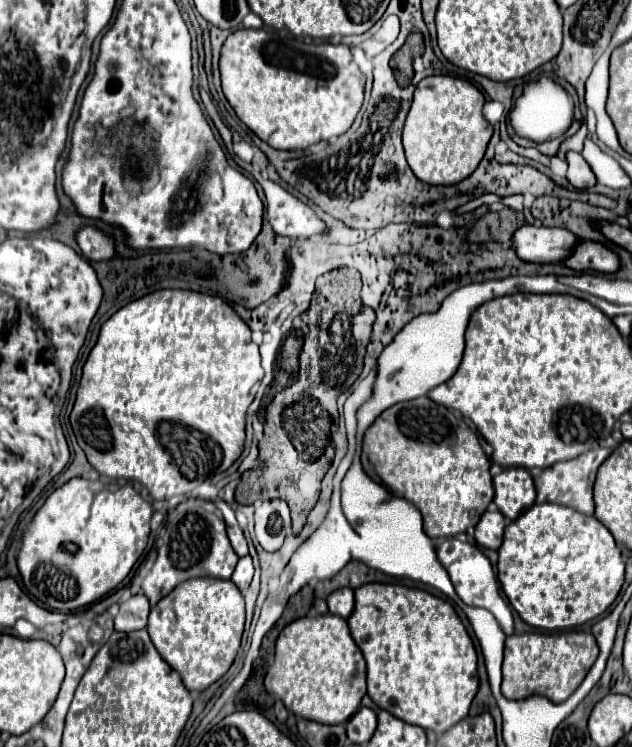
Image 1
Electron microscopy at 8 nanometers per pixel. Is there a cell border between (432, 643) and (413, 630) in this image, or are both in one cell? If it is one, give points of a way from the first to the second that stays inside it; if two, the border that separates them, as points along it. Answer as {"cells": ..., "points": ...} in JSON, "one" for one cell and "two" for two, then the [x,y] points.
{"cells":"one","points":[[428,647]]}

